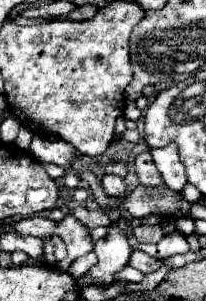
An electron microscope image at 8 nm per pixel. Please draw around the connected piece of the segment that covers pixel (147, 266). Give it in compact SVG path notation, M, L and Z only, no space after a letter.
M133 250L131 258L129 258L129 266L137 268L143 274L155 272L161 264L163 264L163 258L153 258L153 256L149 256L149 254L141 252L141 250Z

